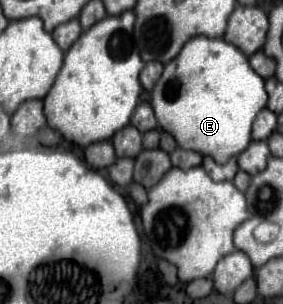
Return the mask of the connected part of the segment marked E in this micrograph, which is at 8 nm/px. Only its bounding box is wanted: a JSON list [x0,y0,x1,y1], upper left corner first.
[151,36,267,164]

